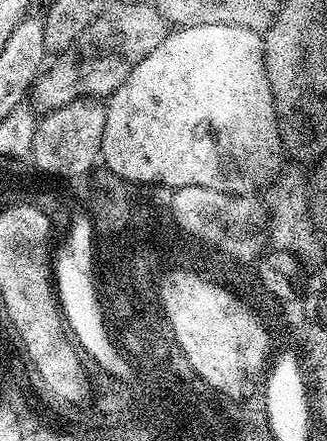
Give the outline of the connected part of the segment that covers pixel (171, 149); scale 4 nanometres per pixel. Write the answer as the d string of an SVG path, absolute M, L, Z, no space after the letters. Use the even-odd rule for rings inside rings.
M195 25L194 27L179 27L170 30L165 36L163 45L152 53L147 53L143 61L131 71L131 77L115 89L115 93L108 96L107 125L103 131L103 145L101 159L103 167L126 179L129 183L143 183L143 185L157 184L169 186L172 189L187 185L203 185L203 189L219 189L219 193L232 195L257 195L264 192L275 180L277 174L283 170L283 148L281 145L281 130L273 104L271 81L267 81L267 65L265 64L265 41L262 32L251 29L239 29L239 25Z

